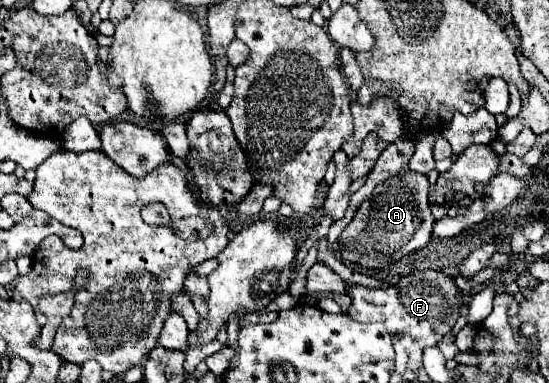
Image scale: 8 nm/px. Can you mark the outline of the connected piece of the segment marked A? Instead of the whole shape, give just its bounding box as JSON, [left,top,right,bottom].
[337,170,435,270]

